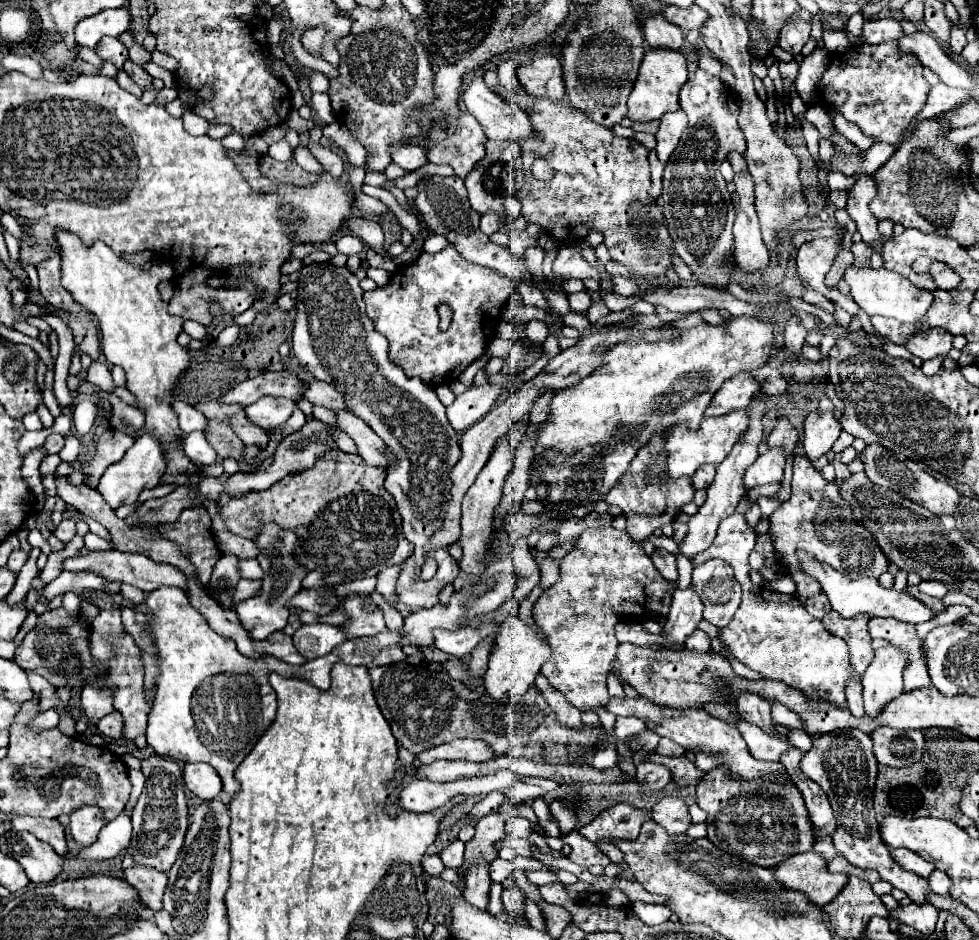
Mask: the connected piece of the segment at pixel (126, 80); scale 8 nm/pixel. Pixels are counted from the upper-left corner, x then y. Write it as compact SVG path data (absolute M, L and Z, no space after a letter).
M120 70L120 72L118 72L116 82L118 82L118 84L124 88L124 90L128 90L130 94L134 94L136 98L142 98L142 90L140 90L140 88L138 88L138 86L132 82L132 78L130 78L130 76L128 76L124 70Z

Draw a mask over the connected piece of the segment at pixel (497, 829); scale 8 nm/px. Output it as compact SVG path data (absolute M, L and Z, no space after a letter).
M500 812L484 816L476 824L475 836L465 843L464 863L456 870L462 882L476 858L492 862L498 856L498 852L494 850L494 842L498 842L502 836L504 836L504 818Z

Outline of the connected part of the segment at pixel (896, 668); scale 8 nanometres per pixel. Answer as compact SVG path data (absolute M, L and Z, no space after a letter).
M890 644L876 650L872 664L862 676L864 708L870 718L876 718L888 702L902 692L902 674L906 668L906 656Z

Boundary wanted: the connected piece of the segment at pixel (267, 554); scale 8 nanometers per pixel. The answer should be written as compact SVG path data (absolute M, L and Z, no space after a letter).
M262 524L260 526L256 546L260 548L258 562L260 562L262 570L266 572L266 576L262 580L262 590L254 598L248 598L234 608L238 618L240 618L240 624L248 630L252 640L264 640L272 632L282 630L288 622L290 612L284 604L302 588L302 578L308 574L308 570L302 568L292 556L294 544L296 544L296 534L294 532L286 532L284 528L280 528L276 524Z

